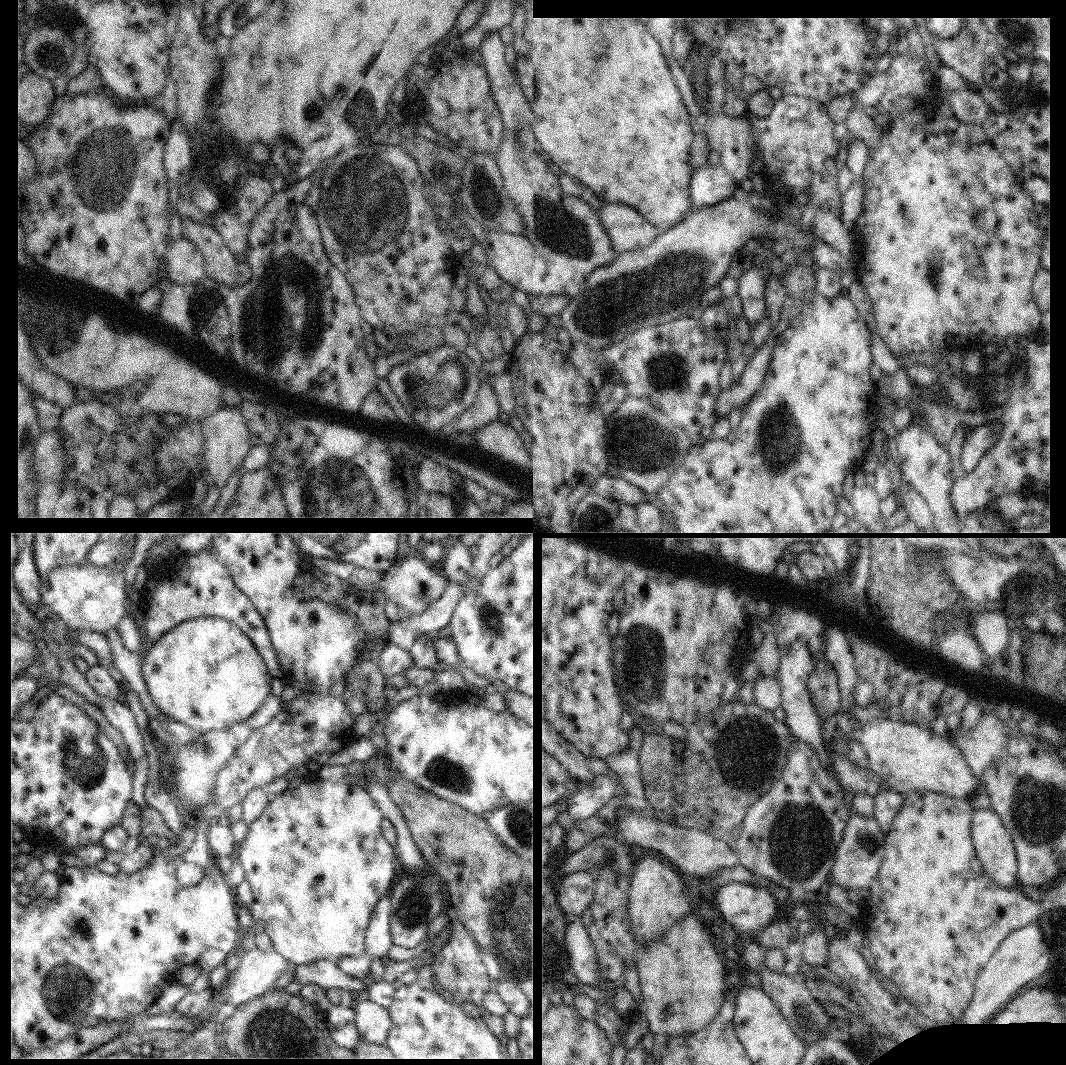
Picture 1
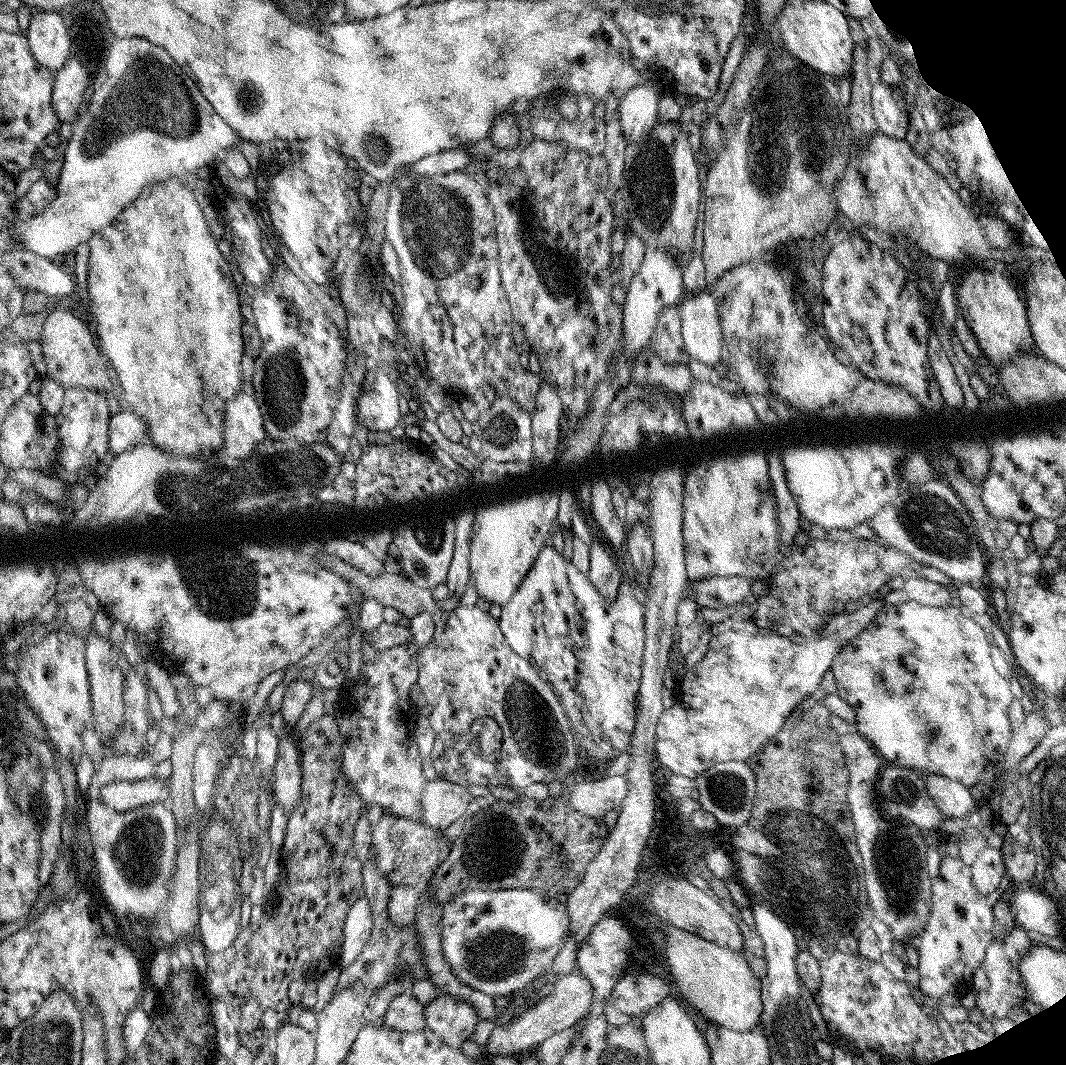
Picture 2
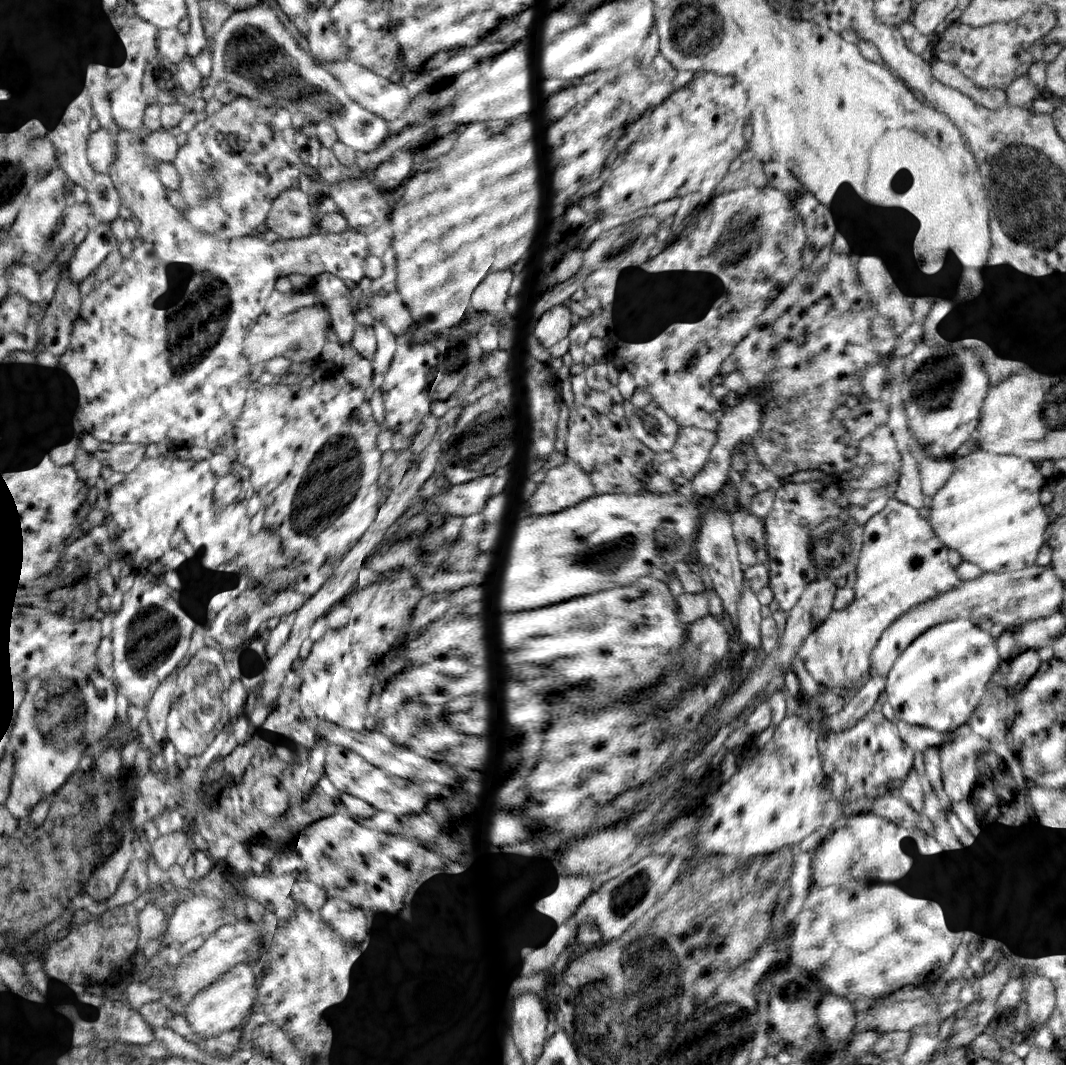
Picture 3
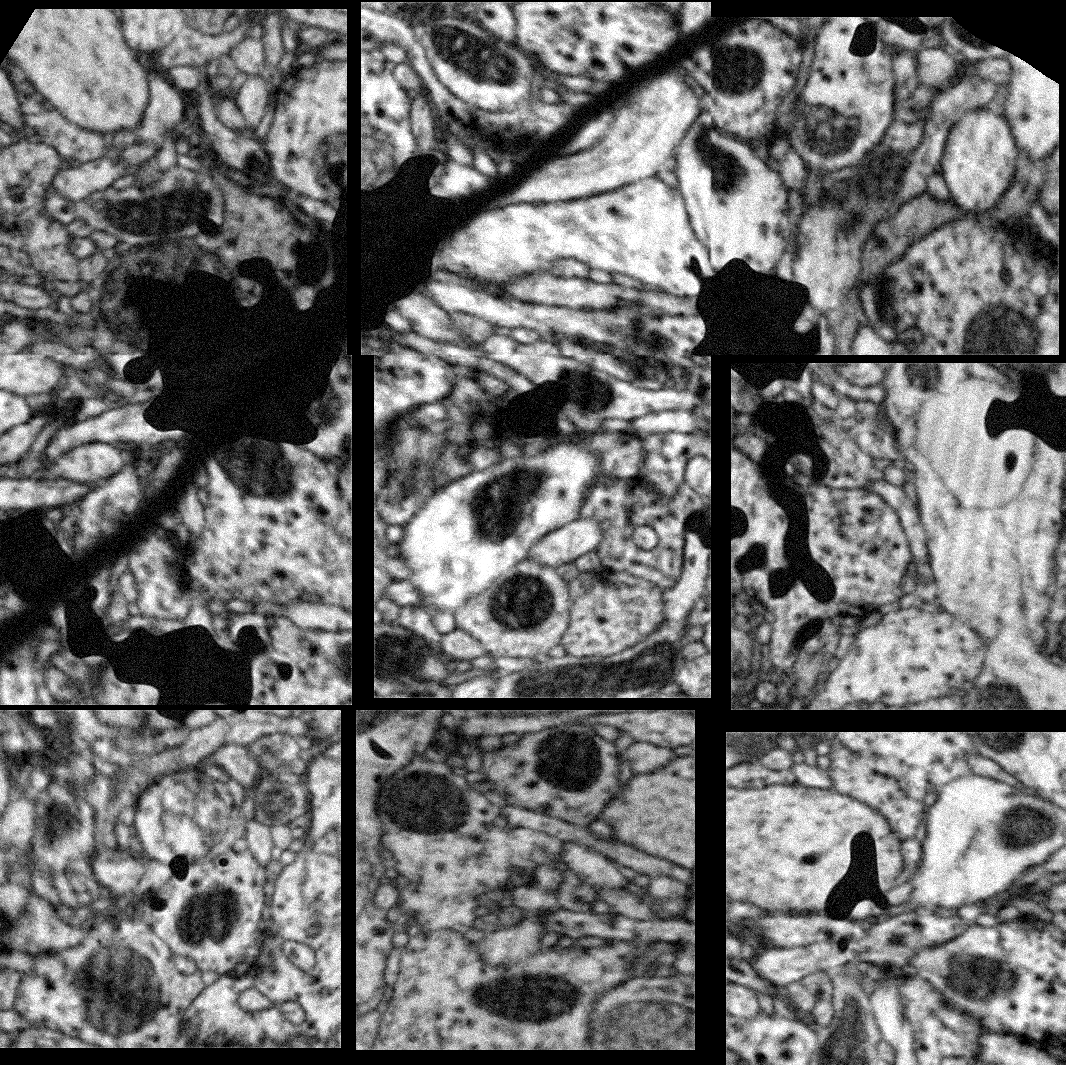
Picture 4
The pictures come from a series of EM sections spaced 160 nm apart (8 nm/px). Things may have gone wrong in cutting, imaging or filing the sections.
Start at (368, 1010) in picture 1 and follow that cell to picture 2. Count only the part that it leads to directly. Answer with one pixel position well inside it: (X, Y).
(990, 868)

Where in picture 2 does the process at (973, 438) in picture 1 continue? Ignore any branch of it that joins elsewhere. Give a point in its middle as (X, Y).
(22, 780)

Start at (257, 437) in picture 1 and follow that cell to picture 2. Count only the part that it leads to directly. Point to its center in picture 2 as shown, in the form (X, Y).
(666, 339)

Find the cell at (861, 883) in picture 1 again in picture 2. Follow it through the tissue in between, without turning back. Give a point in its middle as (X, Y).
(453, 1020)

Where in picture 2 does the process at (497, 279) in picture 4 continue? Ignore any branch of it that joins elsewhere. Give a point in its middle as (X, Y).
(729, 515)

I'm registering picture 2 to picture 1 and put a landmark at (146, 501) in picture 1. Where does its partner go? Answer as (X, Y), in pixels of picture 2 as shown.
(813, 346)

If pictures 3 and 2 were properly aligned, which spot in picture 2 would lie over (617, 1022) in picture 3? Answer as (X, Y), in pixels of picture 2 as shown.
(798, 893)

